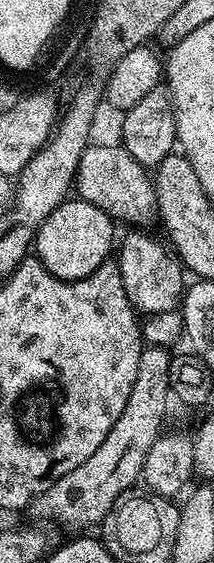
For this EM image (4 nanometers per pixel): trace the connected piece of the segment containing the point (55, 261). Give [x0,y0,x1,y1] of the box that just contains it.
[32,199,116,281]

